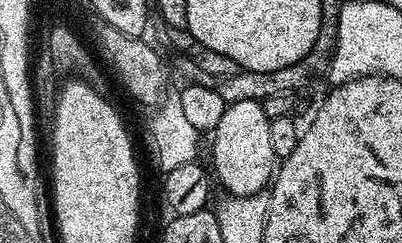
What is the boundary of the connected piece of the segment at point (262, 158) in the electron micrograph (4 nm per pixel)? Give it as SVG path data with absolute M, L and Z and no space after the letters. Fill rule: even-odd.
M236 101L224 109L220 125L212 132L214 139L213 174L222 182L227 196L248 197L261 195L271 186L276 174L276 160L272 153L272 141L268 134L270 118L264 113L261 102Z

